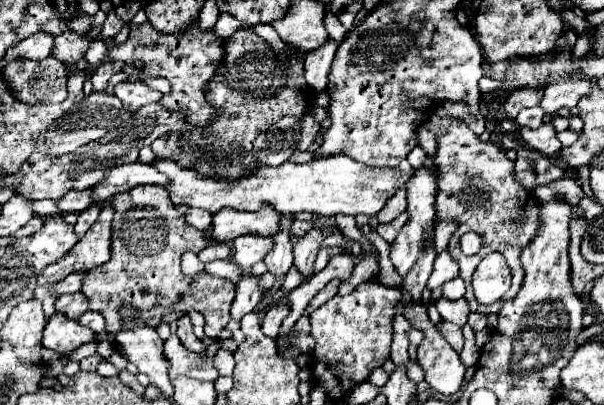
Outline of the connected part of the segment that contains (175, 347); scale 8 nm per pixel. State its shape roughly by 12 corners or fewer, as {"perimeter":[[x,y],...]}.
{"perimeter":[[172,334],[164,342],[170,378],[216,380],[214,356],[220,346],[194,354]]}

